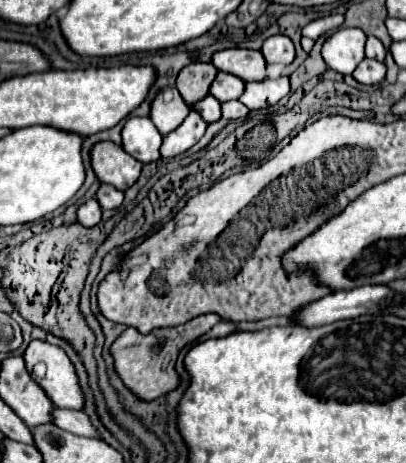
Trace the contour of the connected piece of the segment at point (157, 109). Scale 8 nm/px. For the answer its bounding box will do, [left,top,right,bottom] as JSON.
[149,89,189,135]

